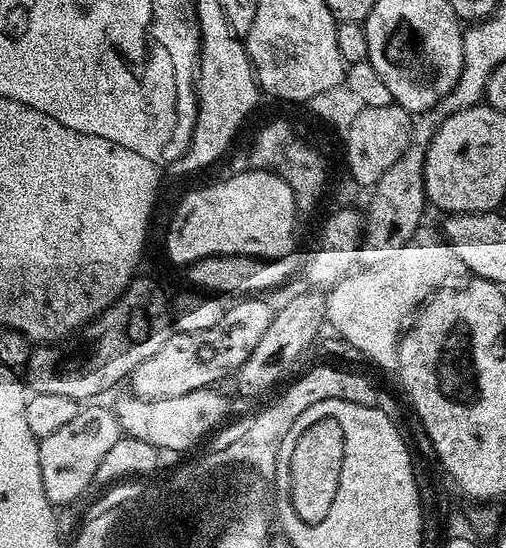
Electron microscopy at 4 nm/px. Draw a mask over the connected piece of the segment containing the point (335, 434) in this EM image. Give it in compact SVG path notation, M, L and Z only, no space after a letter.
M312 417L308 425L300 425L300 433L296 433L296 445L292 445L292 453L288 453L289 490L304 489L304 494L299 494L294 503L294 515L300 525L316 529L316 525L328 521L328 513L338 491L338 479L342 479L344 473L344 457L348 457L348 437L344 437L344 425L340 425L340 417Z

